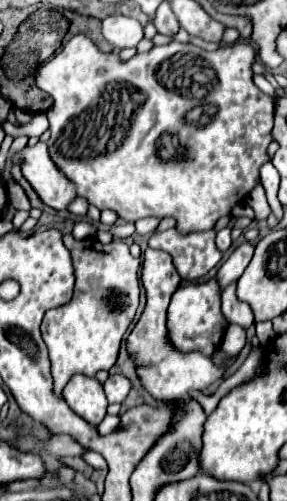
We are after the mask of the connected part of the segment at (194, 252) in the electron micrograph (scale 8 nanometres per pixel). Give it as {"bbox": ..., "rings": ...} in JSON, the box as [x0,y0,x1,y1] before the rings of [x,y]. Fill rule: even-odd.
{"bbox":[148,229,224,281],"rings":[[[168,229],[162,233],[154,233],[148,245],[152,249],[170,253],[174,259],[174,267],[184,281],[198,281],[222,261],[224,253],[218,251],[214,239],[214,229],[196,233],[180,233],[178,229]]]}

